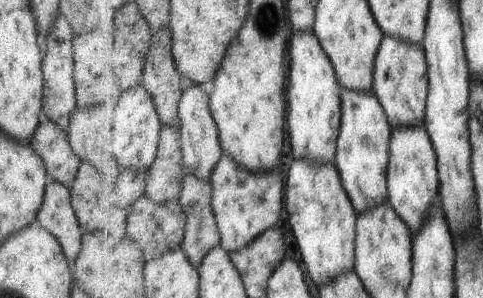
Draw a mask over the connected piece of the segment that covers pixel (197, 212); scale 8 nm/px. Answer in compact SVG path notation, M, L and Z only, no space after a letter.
M185 172L184 187L179 202L184 206L187 213L188 225L182 249L197 269L204 263L208 253L221 243L220 229L217 225L216 214L212 208L212 186L211 183L195 177L191 172Z

